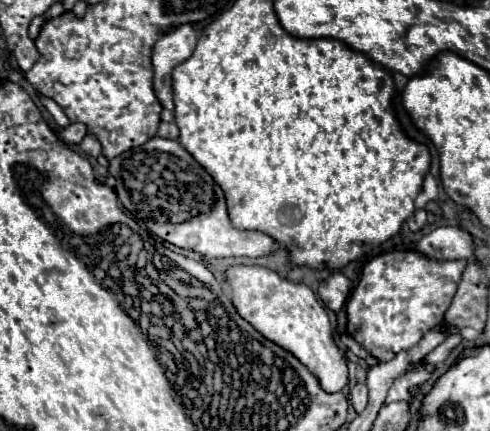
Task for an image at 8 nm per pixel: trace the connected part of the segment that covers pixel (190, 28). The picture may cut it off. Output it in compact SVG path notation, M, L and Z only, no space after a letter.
M192 23L178 25L160 35L154 45L154 93L164 109L174 109L172 103L172 69L192 55L196 47L196 31Z

